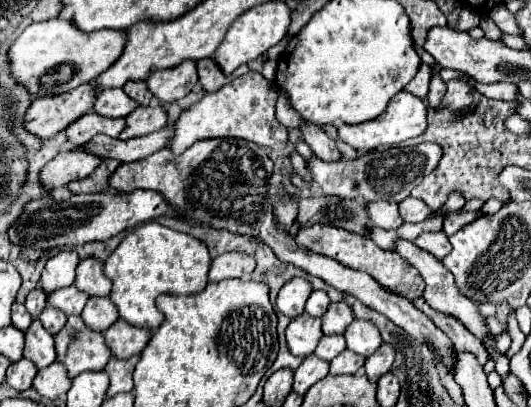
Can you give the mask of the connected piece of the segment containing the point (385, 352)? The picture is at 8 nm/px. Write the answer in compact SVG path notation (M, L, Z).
M382 344L372 356L366 358L364 362L364 370L366 370L366 376L376 382L380 376L384 376L390 366L394 362L394 348L390 344Z

